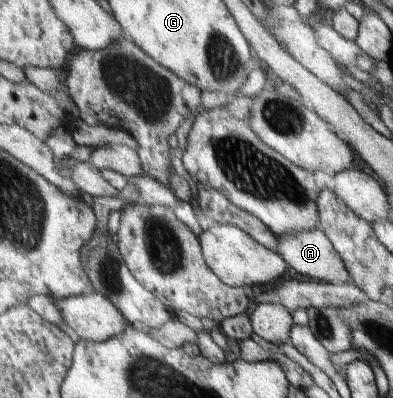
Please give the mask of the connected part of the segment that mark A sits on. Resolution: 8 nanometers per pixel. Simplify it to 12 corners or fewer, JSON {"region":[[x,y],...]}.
{"region":[[321,228],[283,235],[279,254],[299,274],[353,283]]}

